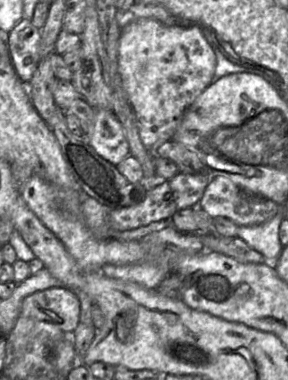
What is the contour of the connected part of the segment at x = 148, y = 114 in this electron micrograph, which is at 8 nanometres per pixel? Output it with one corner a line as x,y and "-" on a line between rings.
139,19
121,29
118,69
136,116
140,139
150,152
155,152
162,143
172,140
187,108
214,79
216,55
213,44
202,35
201,27
198,24
168,26
153,19

